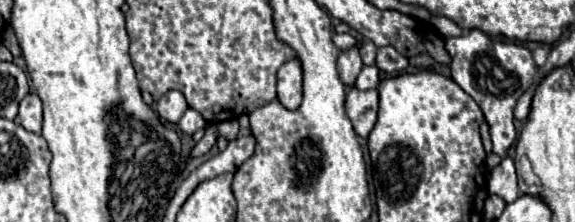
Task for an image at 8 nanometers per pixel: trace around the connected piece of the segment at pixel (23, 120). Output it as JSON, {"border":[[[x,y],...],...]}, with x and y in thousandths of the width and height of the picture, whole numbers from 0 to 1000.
{"border":[[[52,414],[35,459],[35,559],[52,595],[73,595],[73,450],[63,414]]]}

